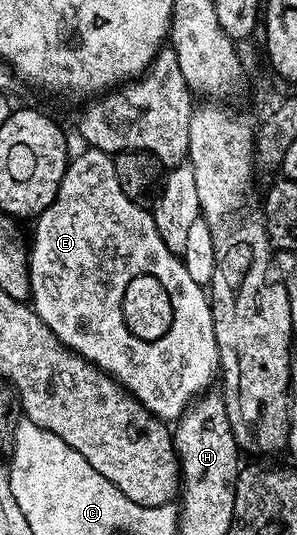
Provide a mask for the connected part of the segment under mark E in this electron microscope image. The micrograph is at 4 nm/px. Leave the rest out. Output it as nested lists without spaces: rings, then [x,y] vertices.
[[[85,147],[84,152],[80,152],[71,157],[68,161],[68,169],[62,178],[62,186],[58,186],[58,194],[54,202],[42,213],[35,217],[36,233],[30,240],[30,251],[28,254],[28,274],[29,286],[31,288],[30,306],[50,326],[50,330],[65,346],[72,352],[78,353],[83,360],[89,360],[97,368],[101,368],[108,375],[113,376],[125,388],[129,394],[135,398],[139,404],[157,416],[159,420],[165,422],[175,422],[180,419],[180,415],[187,410],[188,405],[201,395],[209,387],[208,384],[218,376],[220,366],[220,351],[214,338],[214,318],[212,317],[212,305],[207,291],[200,289],[200,284],[211,285],[214,278],[214,238],[210,234],[210,226],[203,218],[198,218],[190,226],[188,237],[186,238],[186,250],[183,257],[176,256],[162,242],[162,234],[158,234],[158,226],[154,222],[151,211],[144,210],[143,203],[131,200],[122,190],[122,186],[116,177],[116,161],[109,153],[97,148]]]

